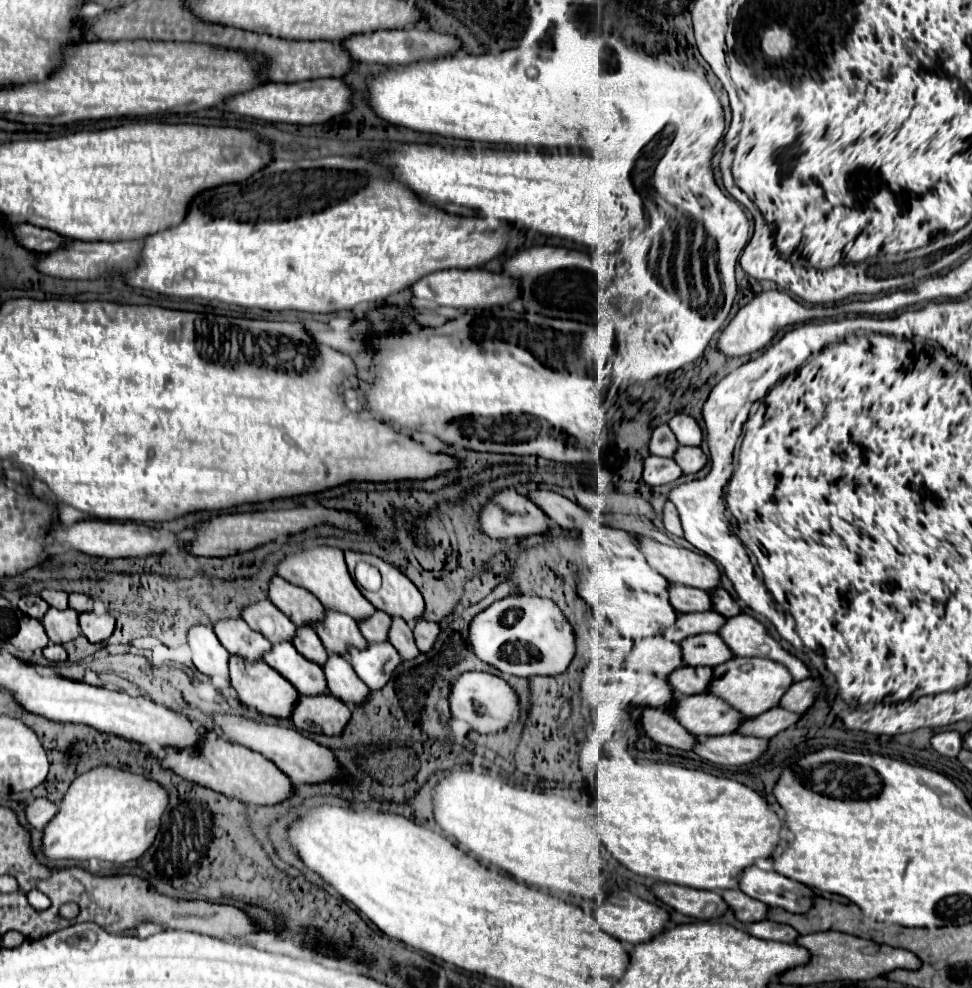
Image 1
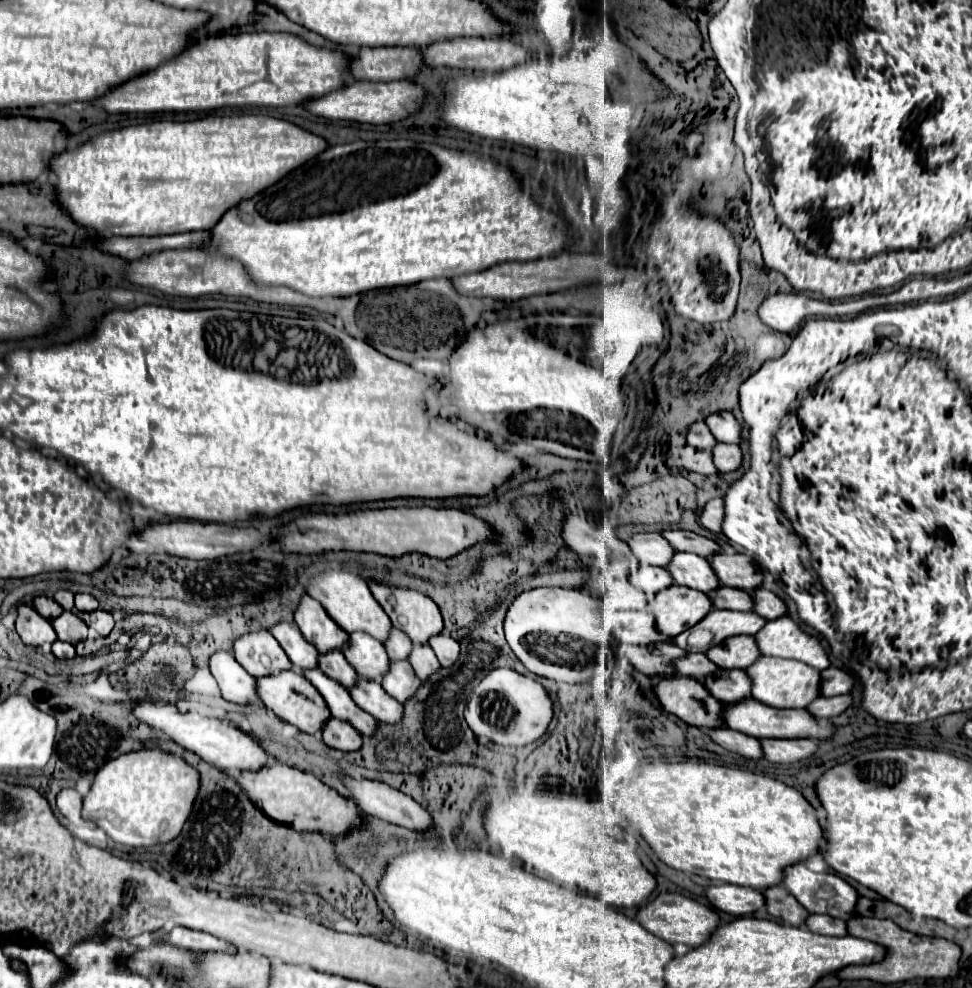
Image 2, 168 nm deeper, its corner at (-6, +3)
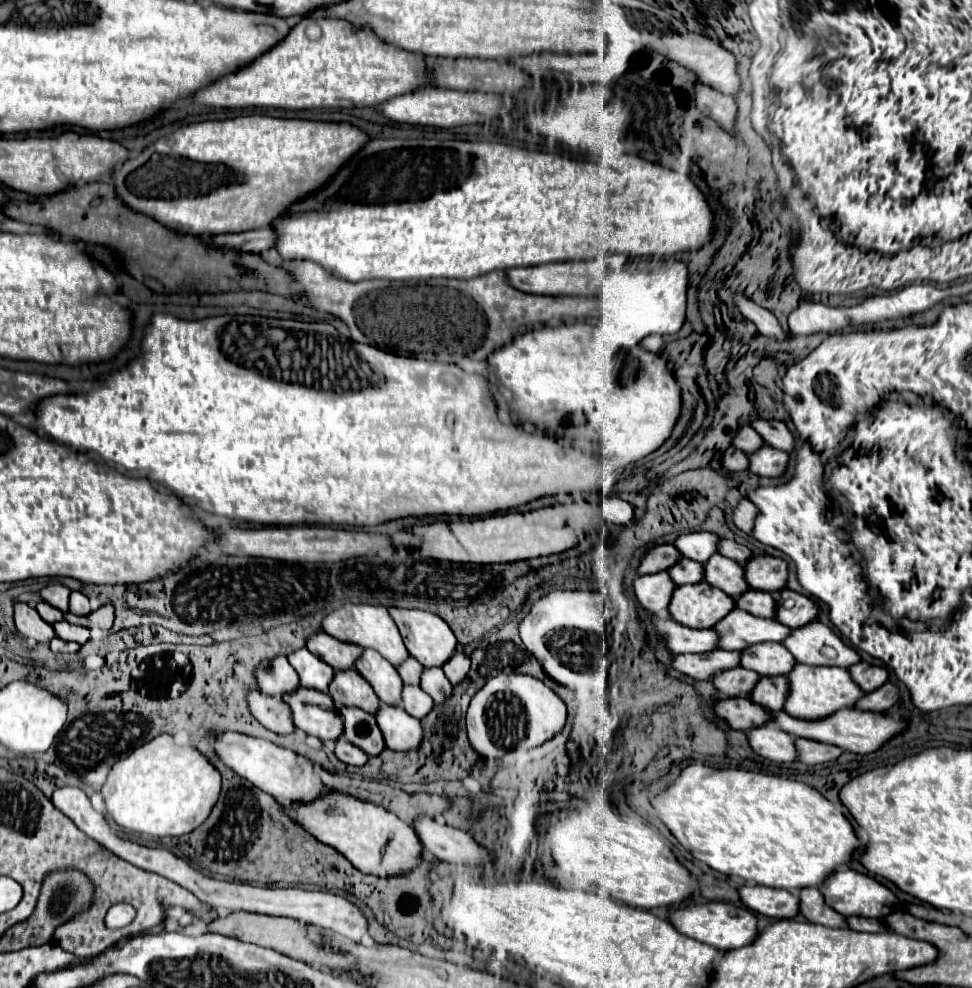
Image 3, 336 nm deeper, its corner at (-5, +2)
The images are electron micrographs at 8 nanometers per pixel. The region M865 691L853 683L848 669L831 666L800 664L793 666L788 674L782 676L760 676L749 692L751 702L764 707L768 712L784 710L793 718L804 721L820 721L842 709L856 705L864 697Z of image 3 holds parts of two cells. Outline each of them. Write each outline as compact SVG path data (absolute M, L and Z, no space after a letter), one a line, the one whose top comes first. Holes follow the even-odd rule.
M798 663L784 677L788 682L788 696L783 710L793 718L804 721L820 721L820 718L829 717L839 710L851 708L865 694L865 691L853 683L848 669L845 668Z
M760 676L756 685L749 692L751 702L764 707L768 712L783 709L788 696L788 682L782 676Z

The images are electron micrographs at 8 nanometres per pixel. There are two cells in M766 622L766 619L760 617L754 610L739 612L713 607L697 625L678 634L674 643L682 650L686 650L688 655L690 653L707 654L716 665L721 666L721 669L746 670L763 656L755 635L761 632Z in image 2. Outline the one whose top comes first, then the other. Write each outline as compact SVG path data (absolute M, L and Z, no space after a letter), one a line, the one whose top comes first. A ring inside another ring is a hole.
M713 607L697 625L675 637L675 645L690 653L708 654L714 645L735 636L755 636L766 625L754 610L739 612Z
M735 636L714 645L707 656L721 669L746 670L763 655L755 636Z

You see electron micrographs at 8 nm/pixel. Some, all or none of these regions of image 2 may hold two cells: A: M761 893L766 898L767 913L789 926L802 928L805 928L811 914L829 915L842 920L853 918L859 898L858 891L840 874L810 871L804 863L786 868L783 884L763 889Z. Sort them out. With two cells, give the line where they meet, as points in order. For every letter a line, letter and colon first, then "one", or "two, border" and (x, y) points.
A: two, border (783, 884), (796, 899), (810, 914)

